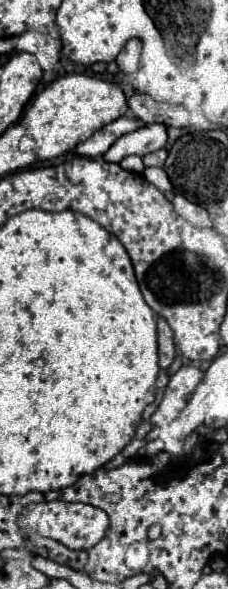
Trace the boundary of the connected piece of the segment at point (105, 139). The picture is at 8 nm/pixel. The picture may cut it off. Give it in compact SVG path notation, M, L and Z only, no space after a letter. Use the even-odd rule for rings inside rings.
M120 117L112 123L108 123L106 127L102 127L100 131L96 131L90 139L86 139L84 143L78 143L74 153L76 155L82 155L82 157L90 157L90 159L96 159L100 155L104 155L104 151L108 151L108 147L124 133L136 129L138 123L134 123L132 119L126 119L126 117Z

